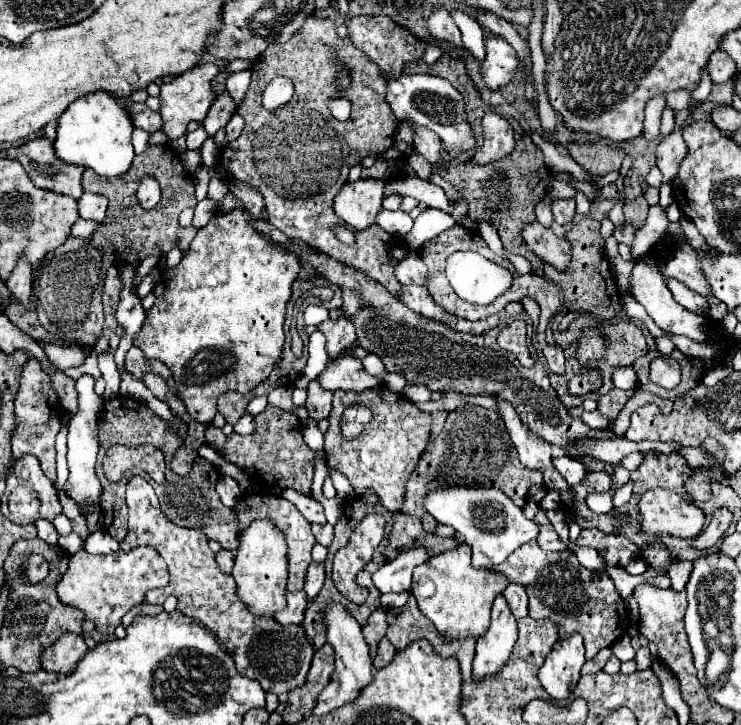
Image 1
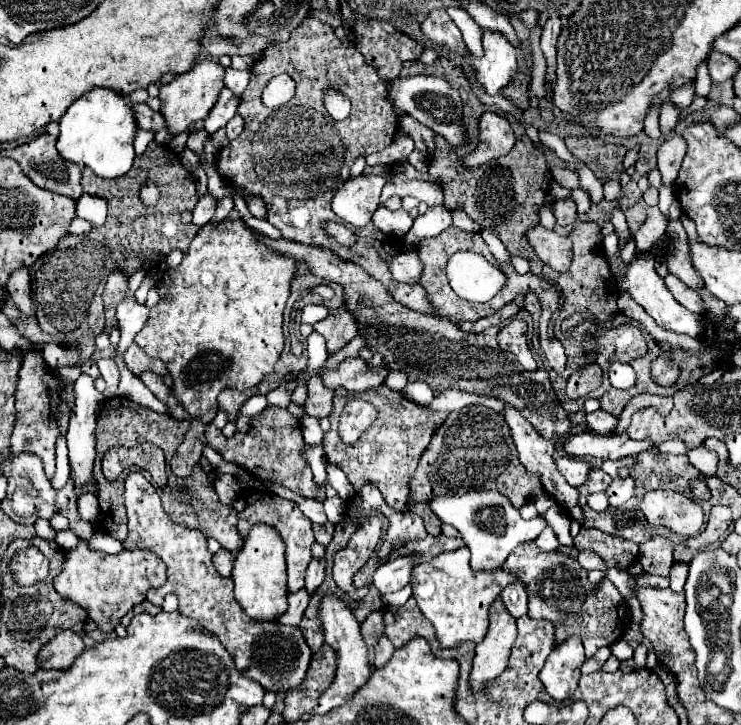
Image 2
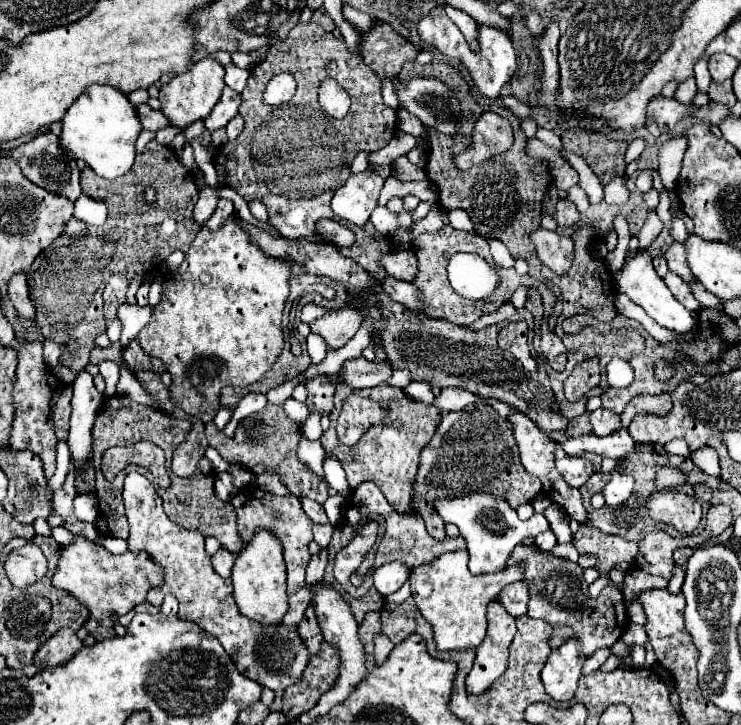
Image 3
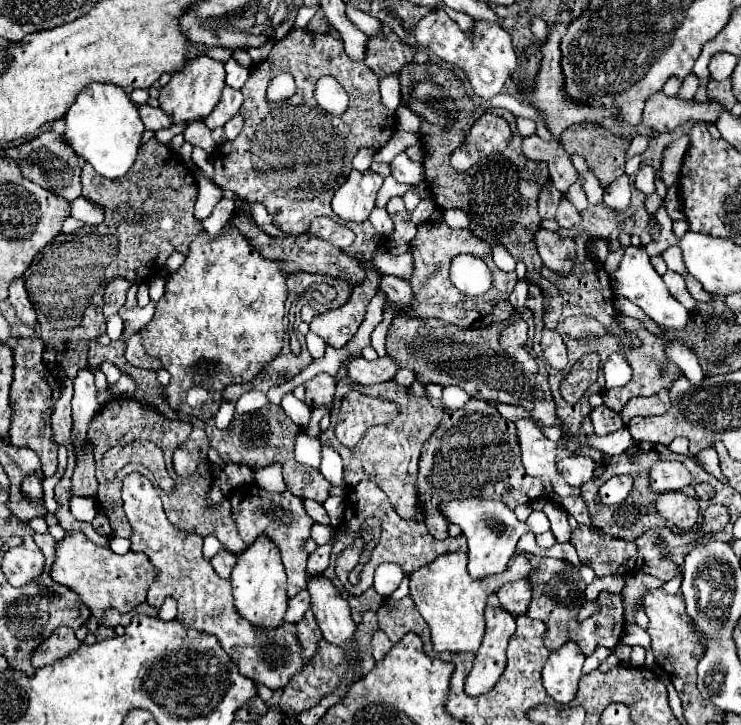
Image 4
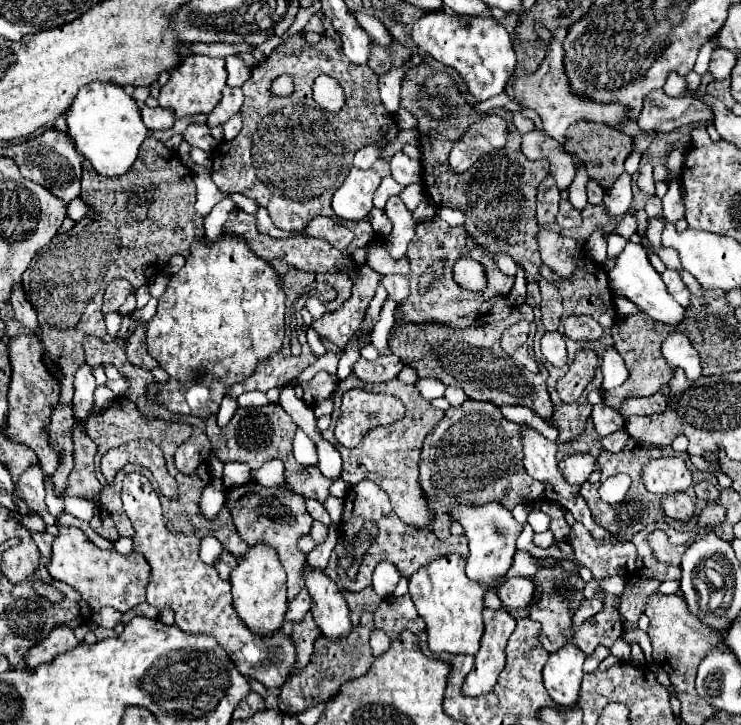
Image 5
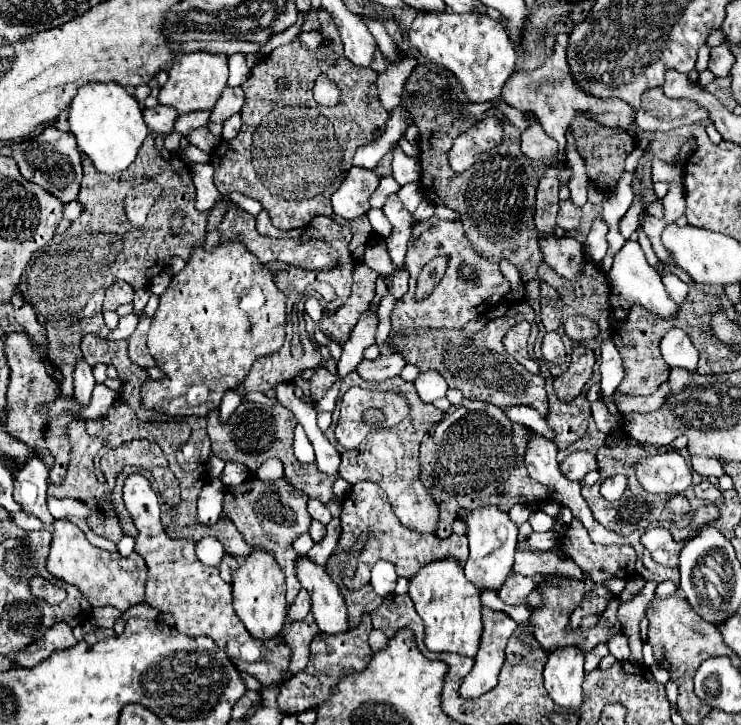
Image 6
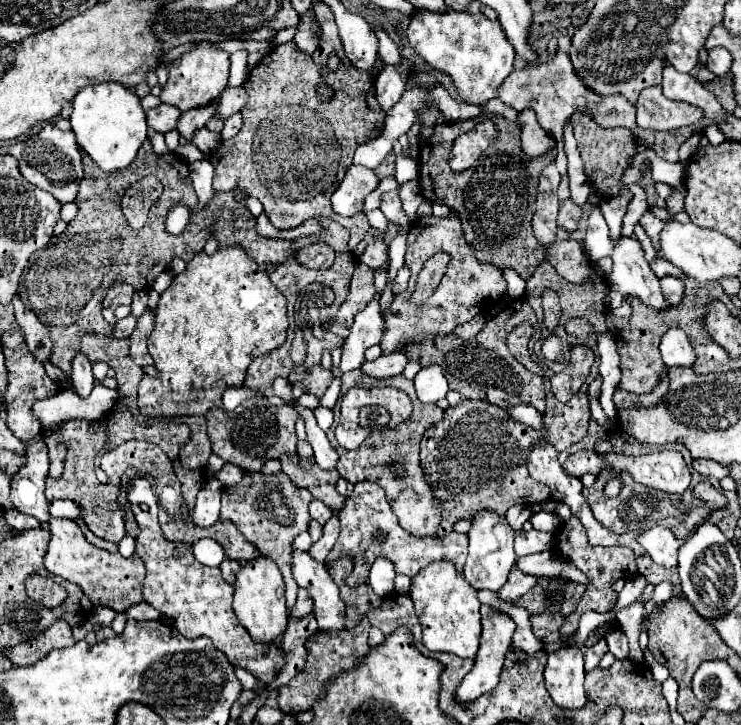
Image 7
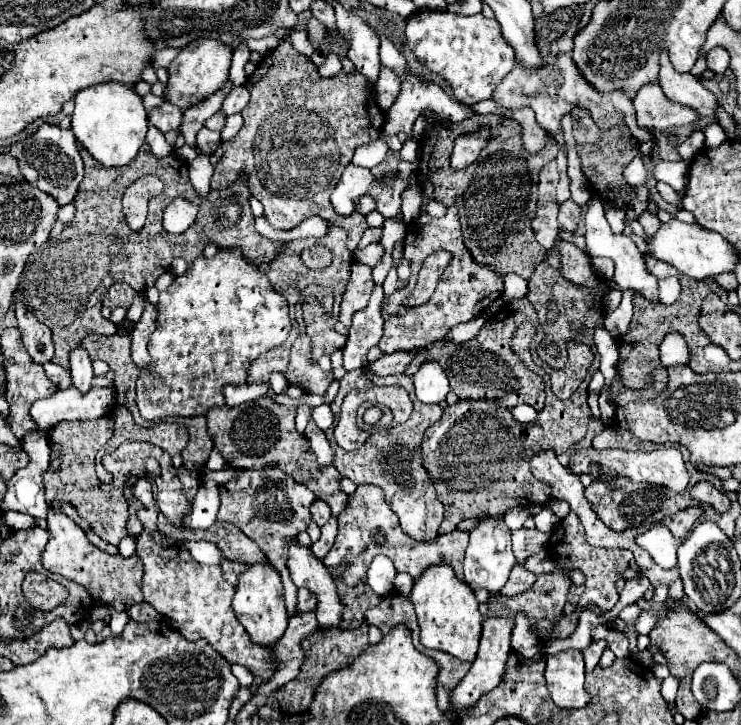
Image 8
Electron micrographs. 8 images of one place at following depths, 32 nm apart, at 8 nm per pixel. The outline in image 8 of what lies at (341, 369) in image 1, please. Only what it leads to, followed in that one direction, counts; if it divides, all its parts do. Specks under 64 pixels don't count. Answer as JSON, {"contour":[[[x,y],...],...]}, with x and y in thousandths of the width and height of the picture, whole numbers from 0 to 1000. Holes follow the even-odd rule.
{"contour":[[[540,483],[540,486],[532,486],[532,488],[518,488],[507,499],[494,502],[491,508],[497,513],[505,513],[507,519],[526,519],[526,516],[543,516],[556,497],[559,497],[559,486]]]}

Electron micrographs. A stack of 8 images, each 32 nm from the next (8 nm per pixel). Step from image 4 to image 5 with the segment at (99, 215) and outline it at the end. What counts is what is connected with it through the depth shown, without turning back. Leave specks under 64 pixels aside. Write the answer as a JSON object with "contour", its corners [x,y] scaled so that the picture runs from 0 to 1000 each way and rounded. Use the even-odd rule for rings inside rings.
{"contour":[[[103,273],[103,276],[97,276],[97,279],[92,281],[92,298],[94,298],[94,301],[100,301],[100,303],[113,301],[119,292],[121,292],[119,281],[116,281],[113,276],[108,276],[108,273]]]}

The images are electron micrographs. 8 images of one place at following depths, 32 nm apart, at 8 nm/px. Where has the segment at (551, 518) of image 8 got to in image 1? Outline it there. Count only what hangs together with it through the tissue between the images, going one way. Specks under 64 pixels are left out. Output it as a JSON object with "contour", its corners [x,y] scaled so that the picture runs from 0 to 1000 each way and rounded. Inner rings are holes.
{"contour":[[[596,670],[586,673],[572,687],[572,703],[588,717],[610,726],[632,753],[637,753],[637,775],[642,783],[661,783],[677,778],[696,756],[723,742],[729,726],[713,717],[677,676],[672,673],[632,673]]]}

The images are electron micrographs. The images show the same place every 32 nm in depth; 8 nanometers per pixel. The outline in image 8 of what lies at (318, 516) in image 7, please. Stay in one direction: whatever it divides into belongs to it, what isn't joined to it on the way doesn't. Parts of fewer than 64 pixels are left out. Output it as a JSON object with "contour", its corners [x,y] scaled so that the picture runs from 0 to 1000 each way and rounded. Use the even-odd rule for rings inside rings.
{"contour":[[[424,690],[418,706],[421,706],[421,714],[424,714],[424,720],[426,720],[429,726],[437,726],[437,723],[443,720],[443,714],[448,712],[445,698],[440,698],[440,692],[435,692],[435,690]]]}

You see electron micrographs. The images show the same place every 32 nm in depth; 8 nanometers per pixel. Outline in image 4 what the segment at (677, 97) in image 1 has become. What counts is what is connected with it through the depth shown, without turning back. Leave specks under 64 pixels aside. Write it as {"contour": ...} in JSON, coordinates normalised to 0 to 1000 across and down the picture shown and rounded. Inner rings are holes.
{"contour":[[[933,101],[922,110],[915,134],[923,138],[934,138],[942,121],[942,106],[937,101]]]}

